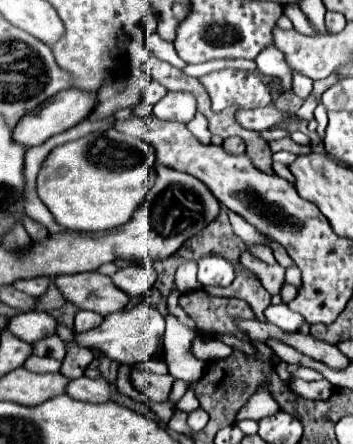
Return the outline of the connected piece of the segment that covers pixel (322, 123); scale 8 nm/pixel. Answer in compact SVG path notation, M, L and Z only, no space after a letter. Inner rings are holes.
M323 104L317 106L315 110L315 120L317 120L317 134L319 138L325 138L325 128L327 128L327 108Z

